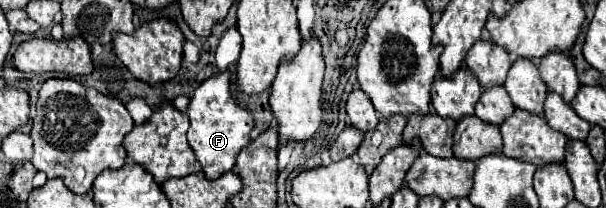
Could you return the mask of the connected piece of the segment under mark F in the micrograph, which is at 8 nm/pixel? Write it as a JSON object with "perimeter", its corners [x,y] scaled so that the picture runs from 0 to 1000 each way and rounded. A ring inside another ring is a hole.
{"perimeter":[[[351,356],[338,394],[332,394],[325,413],[325,433],[318,442],[309,548],[315,577],[315,606],[309,635],[312,702],[318,712],[322,760],[332,779],[338,846],[345,865],[355,865],[388,798],[388,750],[394,740],[394,721],[401,702],[408,702],[414,683],[411,644],[421,606],[417,538],[414,538],[414,519],[384,481],[381,423],[375,423],[371,356]]]}

